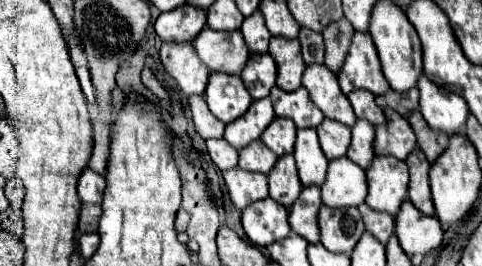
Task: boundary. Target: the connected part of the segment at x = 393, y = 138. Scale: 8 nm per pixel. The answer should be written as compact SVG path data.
M385 109L387 123L381 125L375 133L375 153L391 155L401 161L407 159L411 151L417 149L415 133L405 117L395 113L393 109Z

